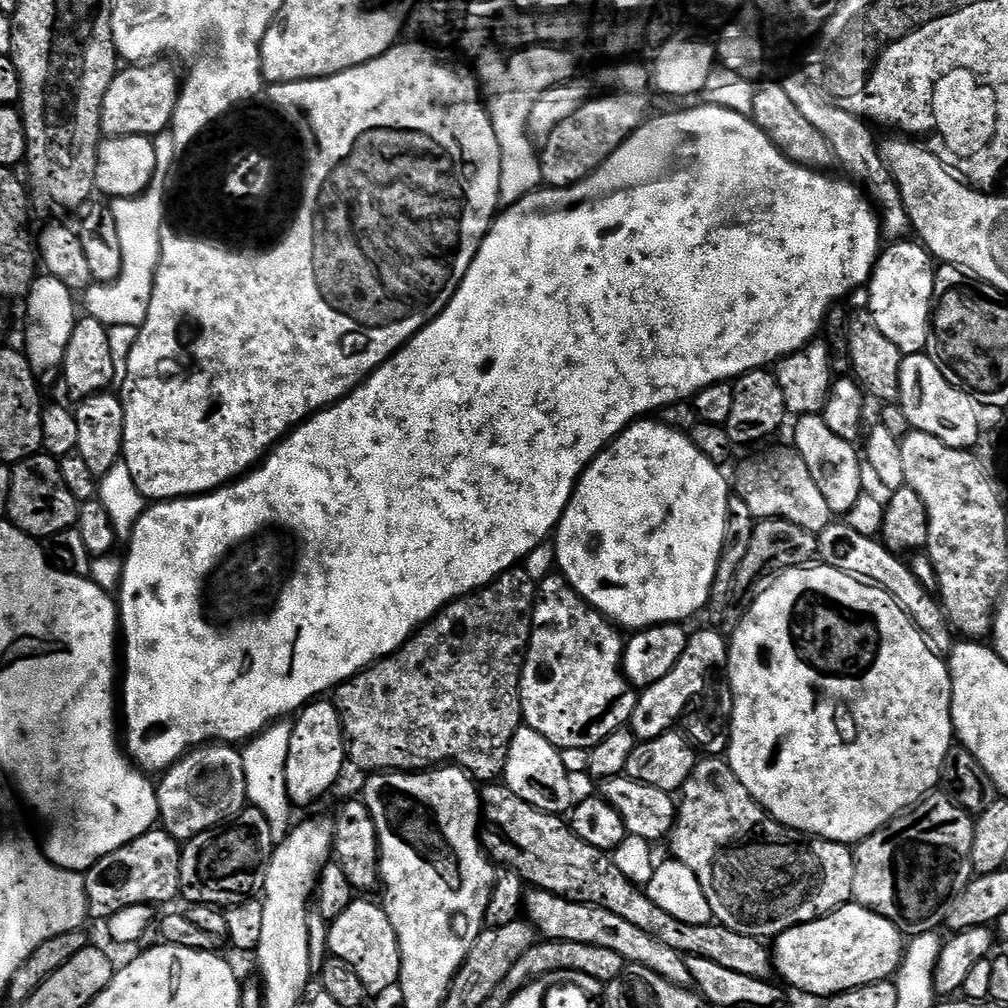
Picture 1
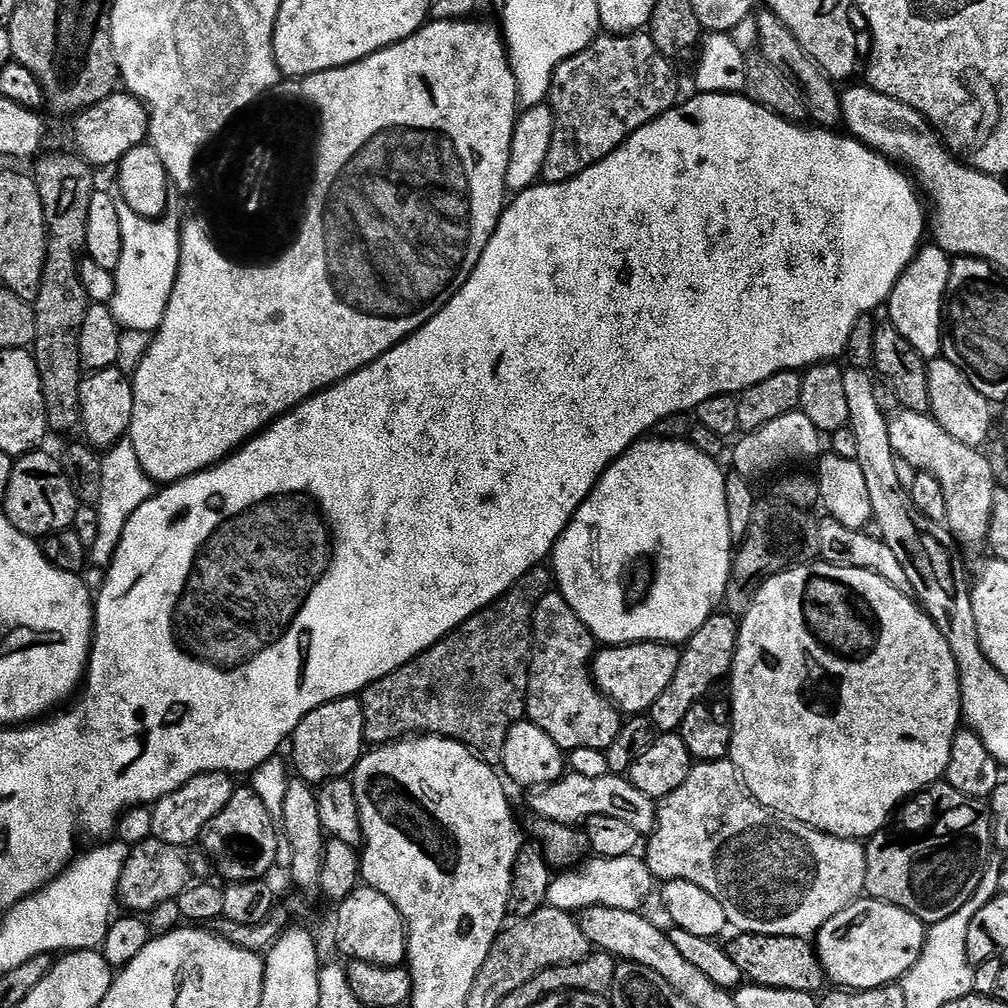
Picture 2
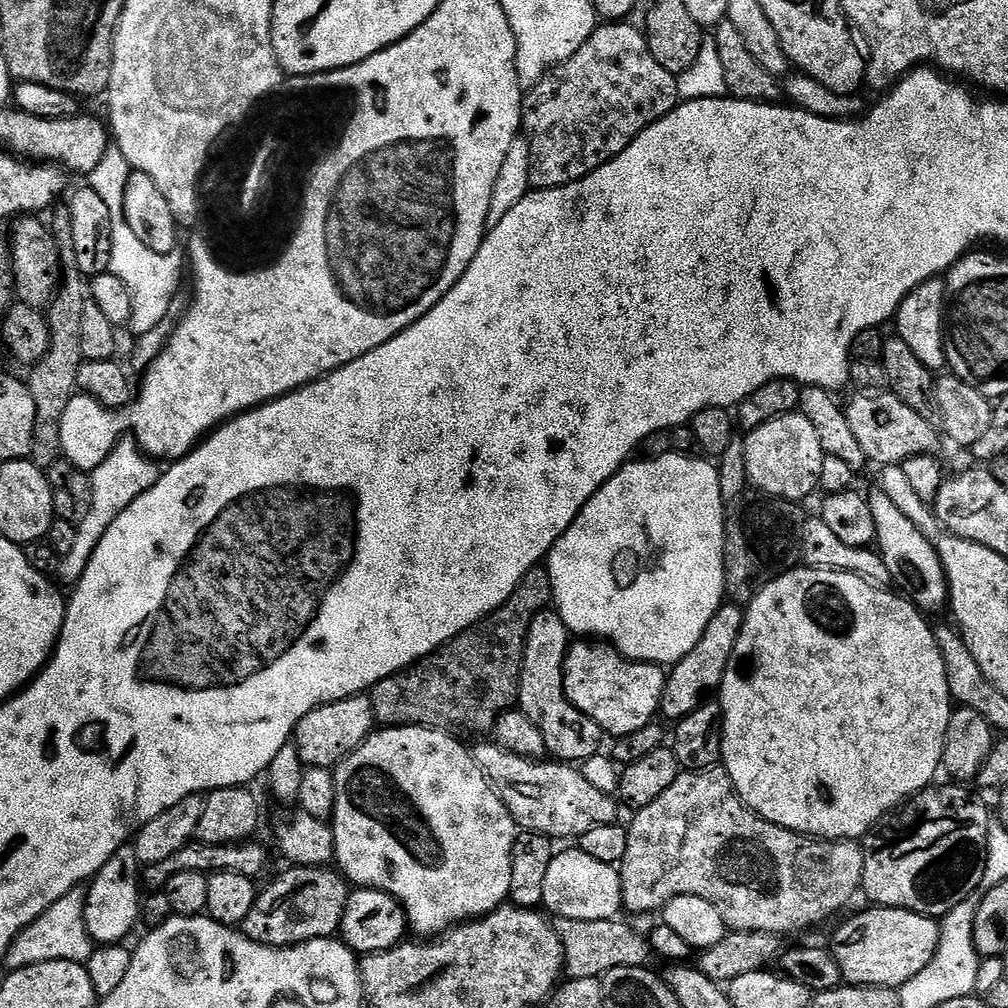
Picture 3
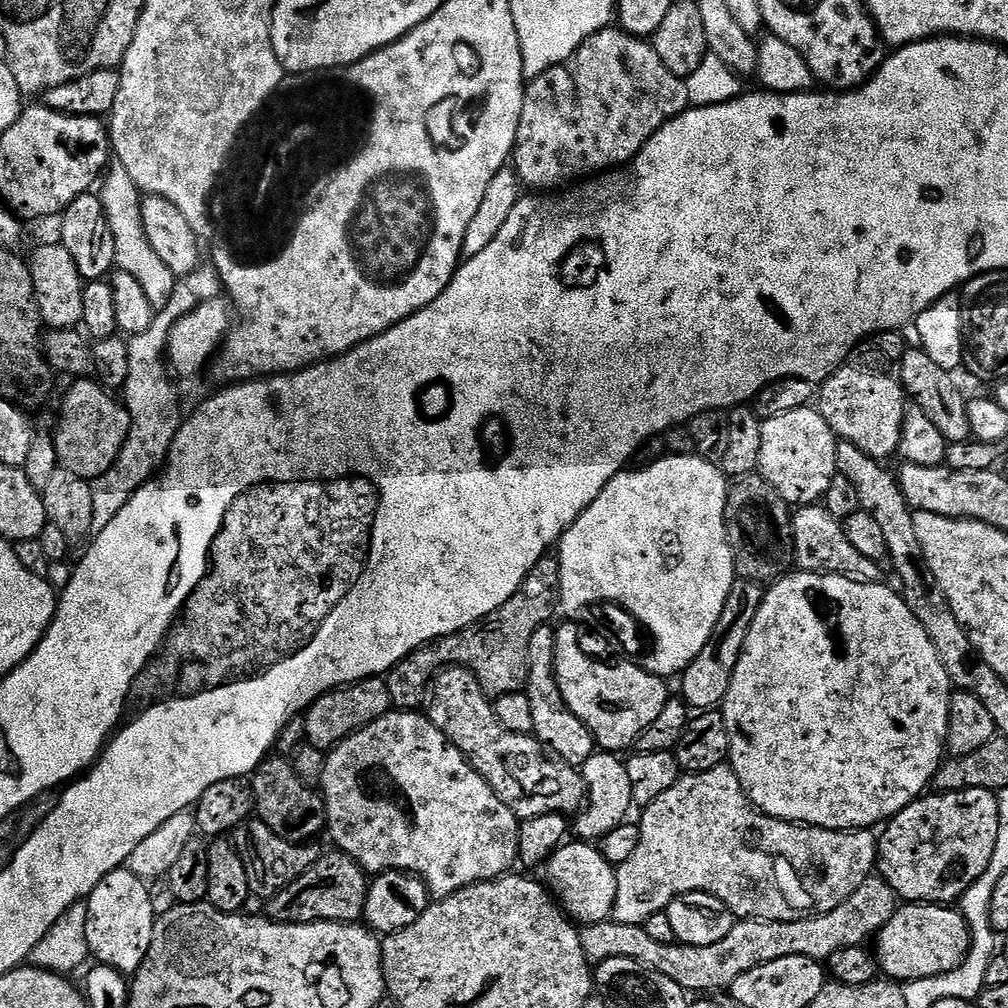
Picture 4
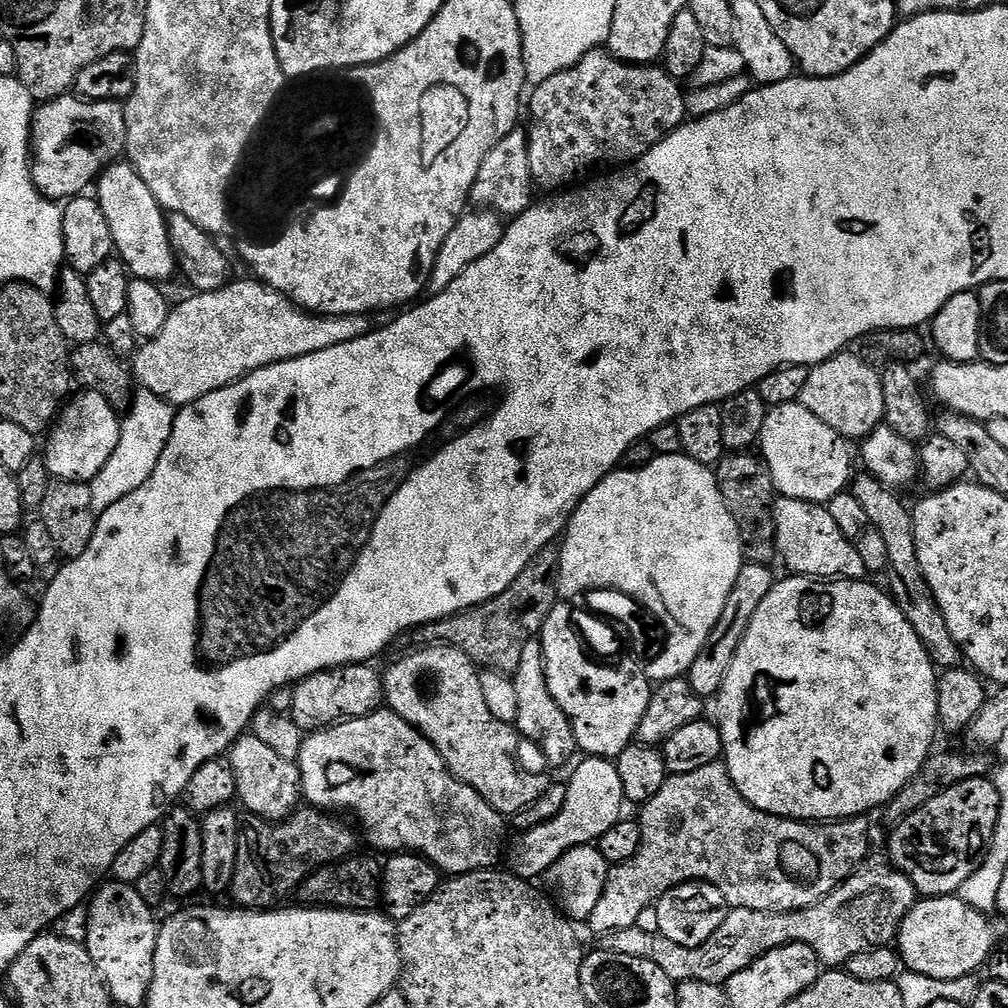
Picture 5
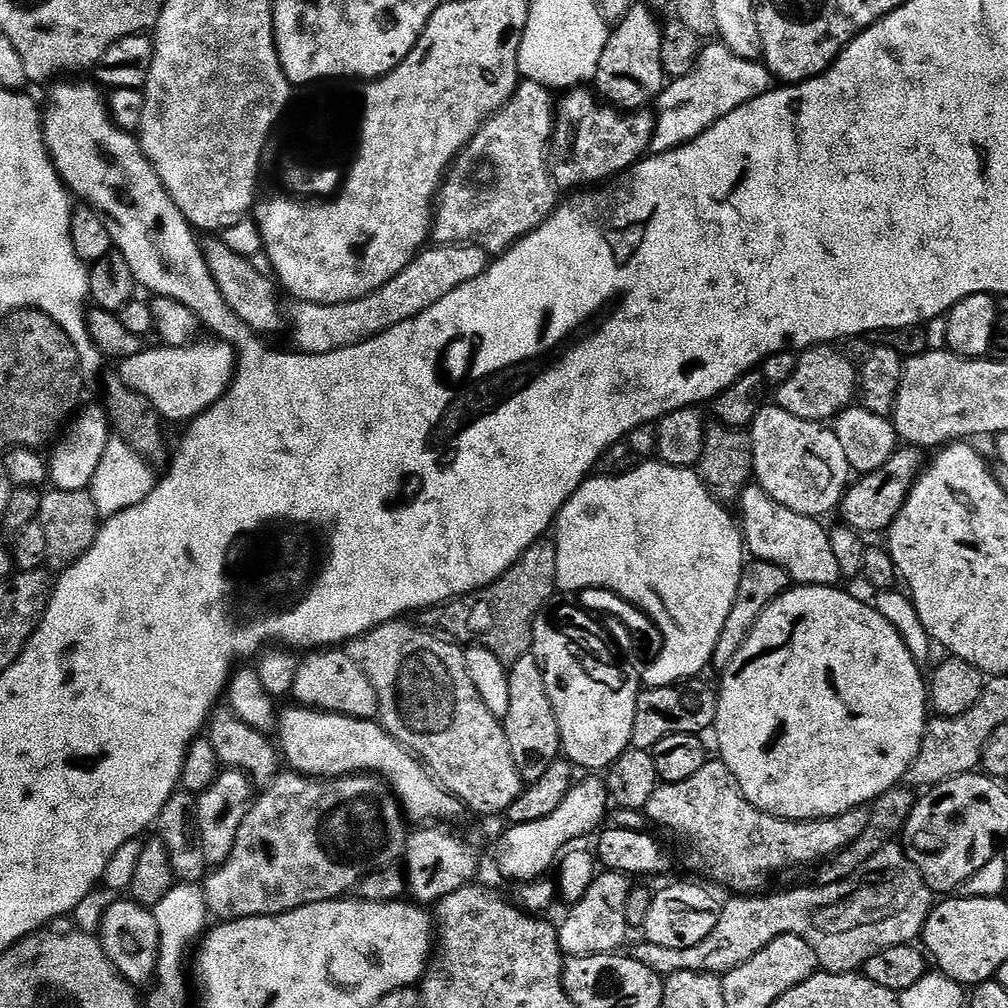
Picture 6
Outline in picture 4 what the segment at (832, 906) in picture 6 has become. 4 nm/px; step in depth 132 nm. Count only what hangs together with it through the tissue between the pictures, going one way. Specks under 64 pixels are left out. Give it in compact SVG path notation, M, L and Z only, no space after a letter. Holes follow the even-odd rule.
M873 874L834 910L794 922L737 919L730 934L726 934L722 942L714 942L714 946L658 942L658 938L650 938L641 925L619 924L611 918L585 929L582 939L586 958L593 965L607 964L610 958L630 958L658 974L666 974L666 978L674 978L674 982L689 994L716 994L712 992L719 988L731 989L732 983L742 978L746 970L754 970L754 966L778 958L805 956L821 962L831 961L842 950L871 941L890 922L897 907L896 891L879 875Z

